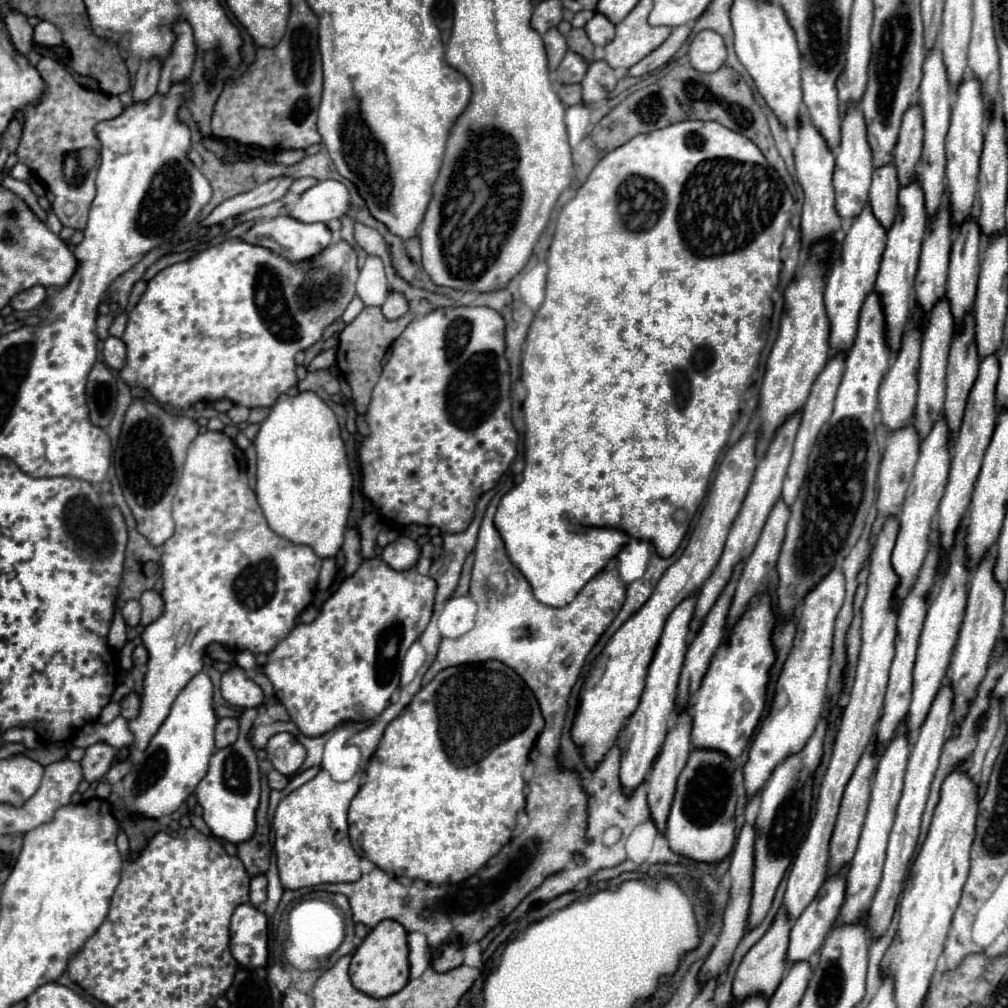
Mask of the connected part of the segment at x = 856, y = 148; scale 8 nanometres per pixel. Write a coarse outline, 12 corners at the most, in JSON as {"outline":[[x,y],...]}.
{"outline":[[856,104],[834,150],[840,218],[868,204],[872,150]]}

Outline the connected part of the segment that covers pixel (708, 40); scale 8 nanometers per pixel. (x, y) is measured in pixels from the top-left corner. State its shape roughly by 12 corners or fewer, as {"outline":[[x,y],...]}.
{"outline":[[702,30],[688,58],[698,72],[716,72],[726,62],[720,34]]}

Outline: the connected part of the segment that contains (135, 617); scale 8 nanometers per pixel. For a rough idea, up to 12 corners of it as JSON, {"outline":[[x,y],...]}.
{"outline":[[128,600],[122,606],[128,626],[138,626],[140,604]]}

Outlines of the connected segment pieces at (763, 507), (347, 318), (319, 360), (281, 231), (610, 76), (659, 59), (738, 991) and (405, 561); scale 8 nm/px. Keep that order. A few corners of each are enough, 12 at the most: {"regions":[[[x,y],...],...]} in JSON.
{"regions":[[[800,414],[778,428],[758,462],[722,558],[698,592],[698,632],[752,554],[780,498]],[[356,296],[346,308],[342,320],[348,324],[364,310],[364,302]],[[334,350],[318,354],[308,370],[330,368],[336,364]],[[288,214],[260,220],[244,240],[290,262],[332,244],[324,222]],[[592,62],[582,80],[586,104],[600,102],[616,88],[616,72]],[[676,26],[662,46],[632,66],[642,76],[664,66],[686,42],[692,26]],[[780,912],[736,970],[732,994],[770,998],[786,970],[790,918]],[[396,538],[380,554],[394,570],[408,570],[420,558],[420,546]]]}

